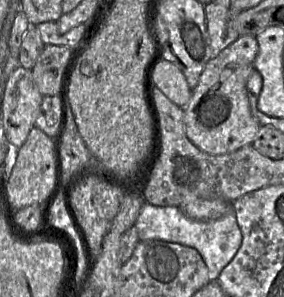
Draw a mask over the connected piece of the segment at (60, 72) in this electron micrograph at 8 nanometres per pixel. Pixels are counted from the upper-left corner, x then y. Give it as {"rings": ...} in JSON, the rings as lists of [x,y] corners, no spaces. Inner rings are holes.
{"rings":[[[45,45],[35,66],[31,69],[34,82],[43,96],[61,99],[66,73],[75,51],[60,45]]]}

